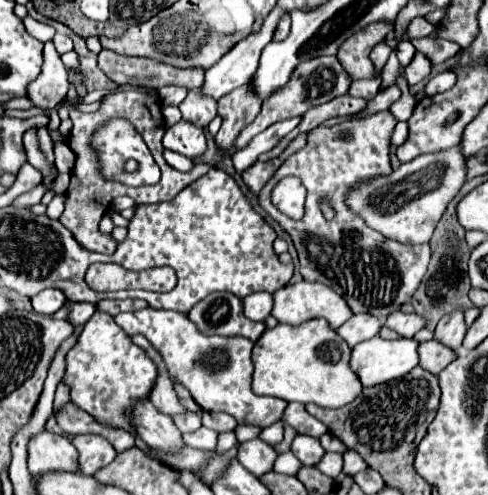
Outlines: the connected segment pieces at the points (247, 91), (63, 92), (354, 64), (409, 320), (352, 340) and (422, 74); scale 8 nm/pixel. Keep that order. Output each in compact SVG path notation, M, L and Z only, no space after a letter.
M243 84L235 92L223 96L223 100L219 100L217 106L219 116L223 116L223 126L217 132L215 142L217 148L223 148L225 152L227 148L231 148L231 144L235 144L235 136L239 136L239 132L247 124L251 124L251 120L255 120L255 116L261 110L261 100L253 94L249 84Z
M49 40L45 42L45 50L43 50L43 70L37 76L37 80L33 80L27 86L27 98L37 108L53 110L59 102L67 98L67 92L69 92L69 80L67 80L65 66L53 42Z
M377 22L377 24L369 24L367 28L359 30L357 34L353 34L351 38L345 40L345 44L337 52L337 58L343 64L345 72L353 80L359 80L359 78L375 78L377 76L375 66L369 60L369 52L391 30L393 30L391 24Z
M399 310L399 312L393 312L393 314L387 318L385 326L389 326L391 330L395 330L399 336L413 338L413 336L425 326L425 322L423 322L423 318L421 318L417 312L413 312L413 314L403 314L403 312Z
M353 314L339 330L337 334L349 344L355 346L367 338L373 338L379 334L381 320L371 316L371 314Z
M417 52L417 56L415 56L415 60L411 60L411 64L405 68L405 78L407 78L407 82L413 86L413 84L417 84L417 82L421 82L423 78L427 78L429 74L431 74L431 62L429 62L429 58L427 56L423 56L421 52Z

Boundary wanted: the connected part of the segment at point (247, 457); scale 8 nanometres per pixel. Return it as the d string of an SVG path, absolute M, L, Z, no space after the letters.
M259 438L243 442L239 448L239 454L237 454L239 462L255 476L263 476L263 474L271 472L277 456L279 454L275 452L275 448Z

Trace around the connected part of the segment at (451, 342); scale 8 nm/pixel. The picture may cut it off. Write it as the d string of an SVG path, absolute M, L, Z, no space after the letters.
M459 310L459 312L449 312L447 316L443 316L439 320L437 330L435 330L435 338L439 342L443 342L445 346L459 350L465 332L467 332L467 326L463 320L463 310Z

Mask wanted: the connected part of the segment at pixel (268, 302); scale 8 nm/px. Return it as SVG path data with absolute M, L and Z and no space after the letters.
M255 292L243 298L245 316L251 320L265 320L271 314L271 308L273 308L273 294Z

